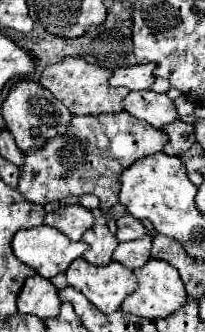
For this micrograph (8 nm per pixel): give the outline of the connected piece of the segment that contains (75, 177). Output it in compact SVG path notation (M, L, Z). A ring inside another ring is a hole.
M102 114L102 116L74 116L70 122L70 128L64 136L52 138L46 142L44 148L30 150L26 154L26 164L20 168L20 184L18 190L28 202L46 204L46 202L62 202L68 196L80 196L80 194L94 194L100 198L100 208L106 210L118 202L118 190L120 190L120 174L130 168L134 162L162 152L168 138L162 134L162 130L154 130L152 126L146 126L146 122L134 118L132 114Z

